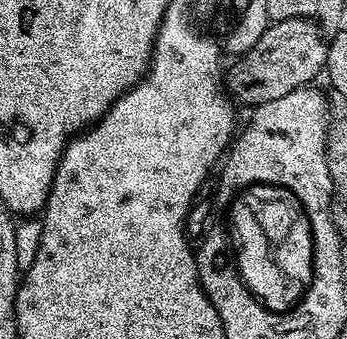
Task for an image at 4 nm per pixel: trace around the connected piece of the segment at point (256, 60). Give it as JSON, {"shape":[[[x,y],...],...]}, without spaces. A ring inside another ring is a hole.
{"shape":[[[307,17],[272,21],[269,29],[258,33],[254,47],[239,54],[226,69],[226,89],[237,102],[251,107],[268,107],[274,99],[290,91],[311,86],[316,76],[325,72],[328,63],[328,41],[319,25]]]}

